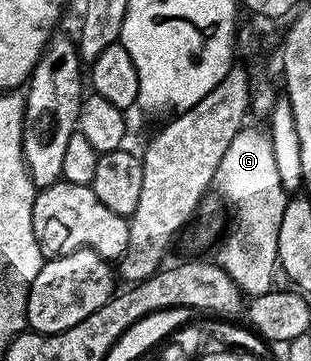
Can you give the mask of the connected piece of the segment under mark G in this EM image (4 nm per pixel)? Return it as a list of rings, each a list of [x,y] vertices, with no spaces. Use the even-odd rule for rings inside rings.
[[[245,127],[233,135],[233,143],[225,150],[213,182],[218,196],[228,206],[235,208],[235,226],[218,242],[213,261],[220,265],[237,283],[244,294],[252,298],[267,293],[276,284],[277,277],[277,231],[281,231],[281,215],[289,193],[282,186],[273,157],[273,143],[266,132]]]

